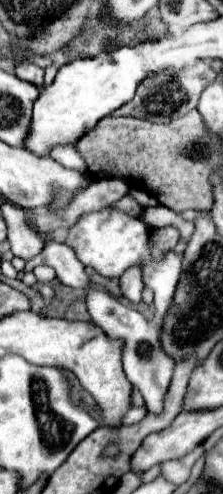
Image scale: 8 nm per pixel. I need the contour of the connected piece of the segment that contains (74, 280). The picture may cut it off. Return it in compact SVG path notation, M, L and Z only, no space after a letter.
M53 238L45 240L41 254L37 254L37 258L29 260L25 264L23 272L31 272L39 264L51 266L57 274L57 280L63 282L65 286L73 286L73 288L87 288L89 286L85 266L77 258L75 250L71 246L67 246L65 242L57 242Z

